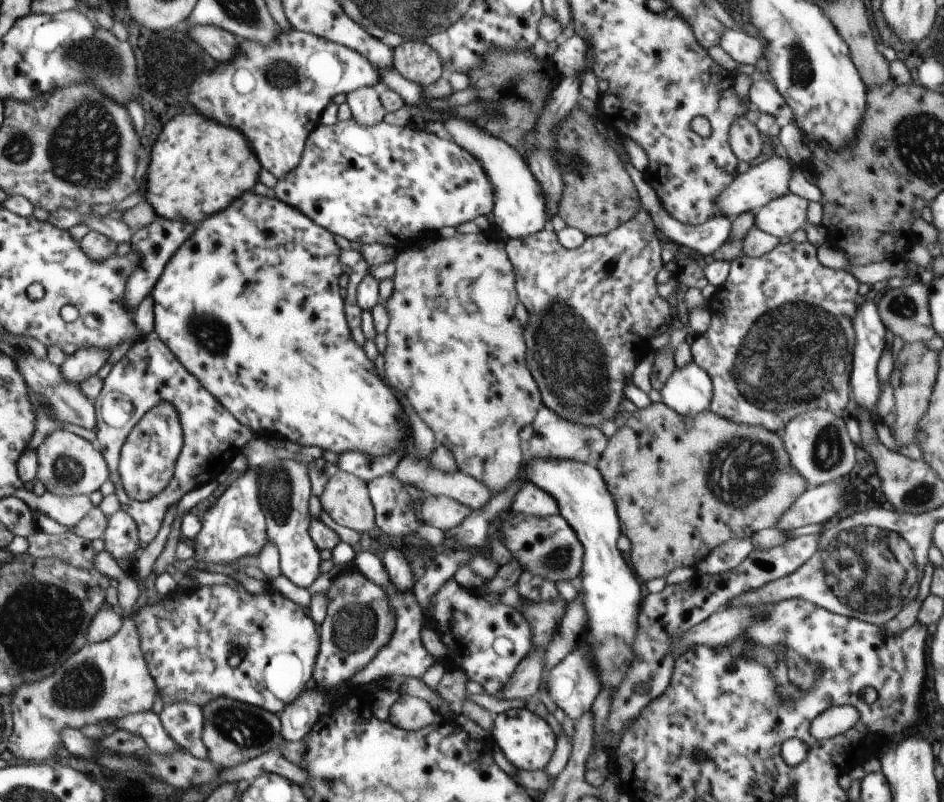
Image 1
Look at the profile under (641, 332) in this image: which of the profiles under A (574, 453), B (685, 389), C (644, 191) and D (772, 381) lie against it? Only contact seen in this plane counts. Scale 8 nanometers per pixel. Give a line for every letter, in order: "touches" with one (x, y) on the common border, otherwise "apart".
A: touches (554, 411)
B: apart
C: touches (649, 216)
D: apart

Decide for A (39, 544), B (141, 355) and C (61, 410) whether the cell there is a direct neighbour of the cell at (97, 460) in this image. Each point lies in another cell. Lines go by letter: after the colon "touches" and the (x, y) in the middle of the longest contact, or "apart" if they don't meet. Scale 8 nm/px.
A: apart
B: touches (105, 459)
C: touches (48, 436)

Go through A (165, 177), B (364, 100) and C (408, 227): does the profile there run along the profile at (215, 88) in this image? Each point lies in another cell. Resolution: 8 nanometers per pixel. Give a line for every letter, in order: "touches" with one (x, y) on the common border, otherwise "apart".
A: touches (235, 129)
B: touches (364, 86)
C: touches (300, 156)

